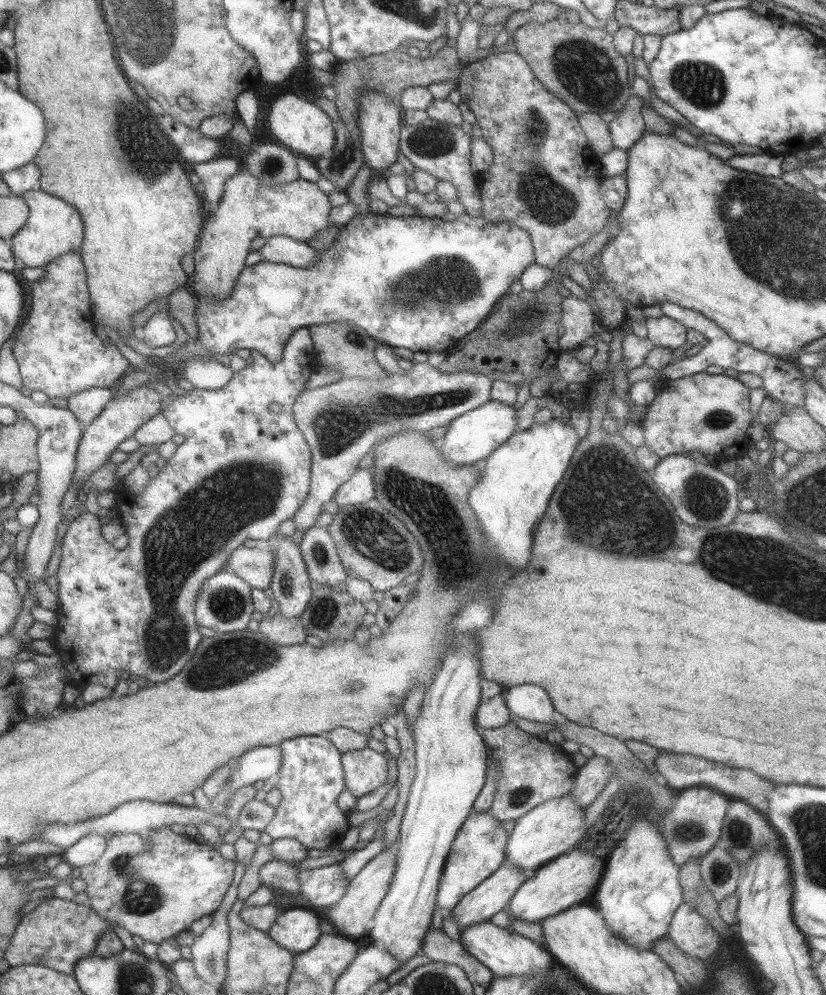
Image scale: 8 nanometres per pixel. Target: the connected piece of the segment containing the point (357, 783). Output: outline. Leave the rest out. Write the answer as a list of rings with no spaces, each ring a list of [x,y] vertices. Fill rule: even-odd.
[[[370,747],[345,752],[341,756],[345,789],[360,798],[387,782],[388,755]]]

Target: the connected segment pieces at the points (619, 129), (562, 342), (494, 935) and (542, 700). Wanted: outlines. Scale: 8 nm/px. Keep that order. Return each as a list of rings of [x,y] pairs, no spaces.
[[[630,95],[624,109],[618,112],[616,118],[610,119],[608,128],[614,149],[628,151],[646,131],[641,114],[643,100],[642,96]]]
[[[572,294],[563,299],[561,307],[564,335],[559,338],[559,345],[561,350],[574,351],[595,334],[594,312],[585,300]]]
[[[490,920],[471,924],[460,931],[462,946],[499,977],[510,975],[540,976],[552,968],[553,955],[547,951],[544,945],[539,945],[516,931],[510,932],[508,928],[502,928]]]
[[[522,684],[514,688],[504,688],[501,696],[504,697],[510,714],[514,716],[544,722],[544,724],[553,724],[559,719],[558,712],[550,702],[548,694],[538,686]]]

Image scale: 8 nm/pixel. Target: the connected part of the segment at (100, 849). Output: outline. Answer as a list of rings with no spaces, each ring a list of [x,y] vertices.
[[[90,833],[70,848],[65,849],[62,857],[72,867],[82,868],[96,862],[106,850],[107,840],[104,836]]]

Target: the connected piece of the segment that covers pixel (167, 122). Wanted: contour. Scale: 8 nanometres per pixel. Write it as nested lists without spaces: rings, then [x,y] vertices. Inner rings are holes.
[[[148,96],[146,102],[149,110],[152,110],[156,123],[162,130],[166,130],[168,140],[172,142],[176,152],[180,152],[180,159],[190,169],[193,164],[213,160],[220,156],[225,143],[221,138],[208,138],[202,136],[200,129],[190,128],[176,122],[170,114],[166,114],[152,96]]]

